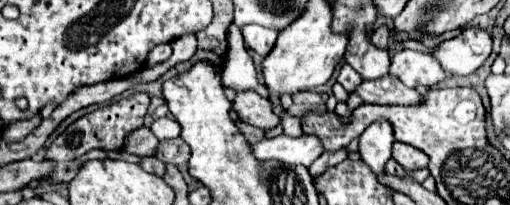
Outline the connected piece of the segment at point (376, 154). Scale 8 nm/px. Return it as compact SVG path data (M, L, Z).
M388 120L372 122L360 136L360 156L372 168L374 174L384 172L384 164L390 158L390 150L394 144L392 124Z

